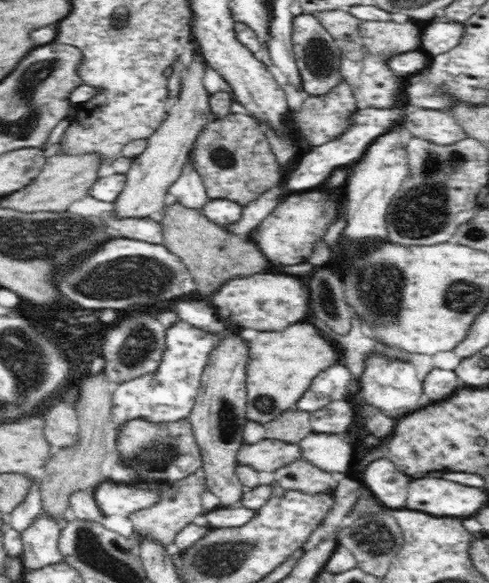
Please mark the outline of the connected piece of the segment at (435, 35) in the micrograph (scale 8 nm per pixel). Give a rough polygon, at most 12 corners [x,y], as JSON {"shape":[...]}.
{"shape":[[443,18],[421,32],[428,55],[456,47],[465,24]]}

